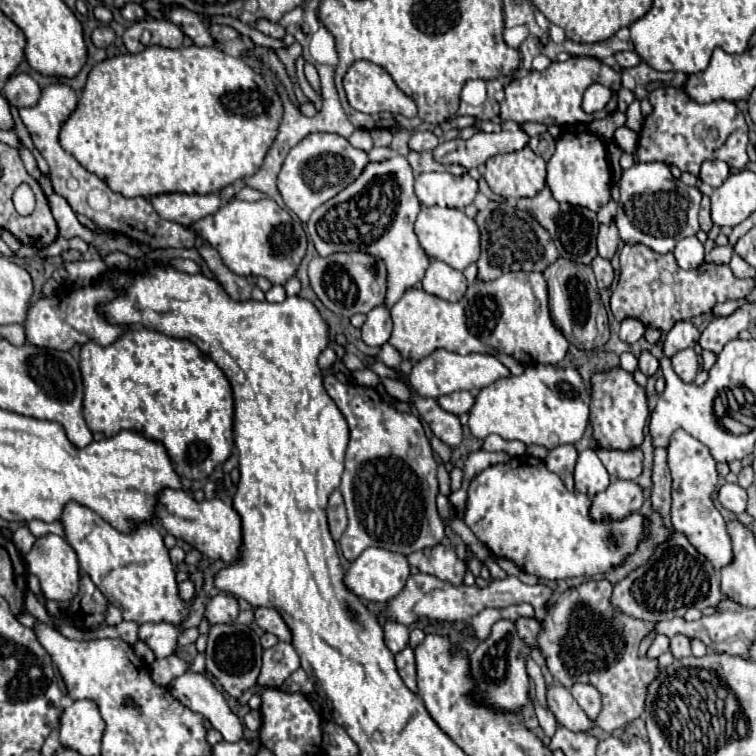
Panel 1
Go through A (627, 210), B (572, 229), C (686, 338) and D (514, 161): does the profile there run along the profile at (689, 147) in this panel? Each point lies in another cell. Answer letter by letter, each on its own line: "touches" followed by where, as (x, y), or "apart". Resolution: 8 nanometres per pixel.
A: touches (652, 161)
B: apart
C: apart
D: apart

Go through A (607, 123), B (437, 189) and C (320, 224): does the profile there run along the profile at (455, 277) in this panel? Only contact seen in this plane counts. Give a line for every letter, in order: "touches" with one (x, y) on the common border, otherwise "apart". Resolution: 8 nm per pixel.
A: apart
B: apart
C: touches (425, 272)

